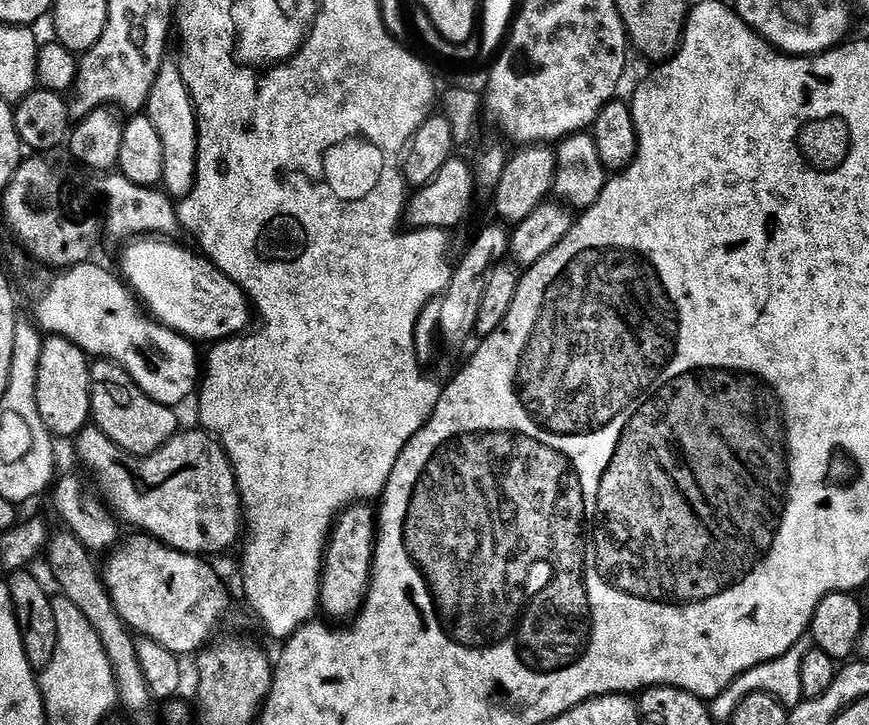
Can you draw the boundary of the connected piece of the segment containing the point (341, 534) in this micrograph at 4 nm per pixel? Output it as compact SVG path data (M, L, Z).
M352 506L335 521L324 555L324 571L320 578L320 608L328 616L352 618L364 607L374 573L378 516L368 506Z

